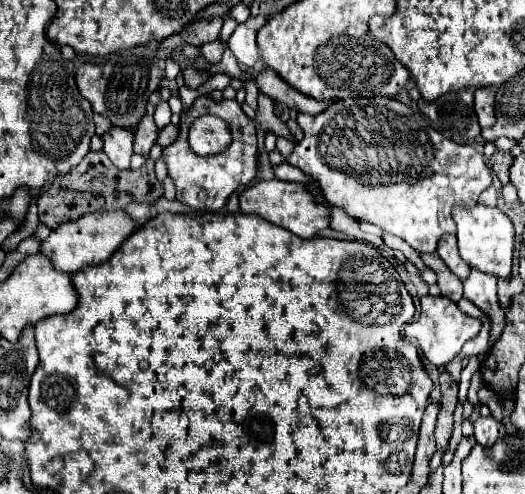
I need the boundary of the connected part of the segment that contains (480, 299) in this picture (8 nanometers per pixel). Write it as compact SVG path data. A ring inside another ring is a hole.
M471 271L465 281L463 295L489 315L491 343L495 343L495 339L503 333L503 327L505 327L505 311L499 307L499 301L497 301L497 279L493 275L483 275L481 271Z

